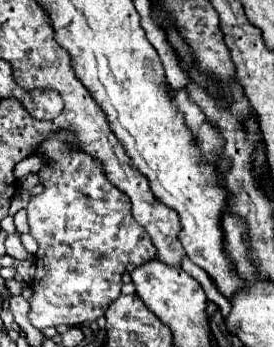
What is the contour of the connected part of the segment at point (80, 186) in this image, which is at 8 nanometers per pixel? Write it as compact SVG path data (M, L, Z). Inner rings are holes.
M57 129L47 135L41 143L39 157L45 161L39 171L39 183L43 185L43 193L31 197L27 205L29 233L37 241L39 251L35 253L37 275L31 283L33 297L29 299L29 319L31 325L43 331L45 327L57 325L81 325L93 323L101 315L105 315L107 307L121 295L123 273L129 263L141 265L155 257L155 247L149 235L137 225L131 217L129 197L119 191L105 175L103 165L83 149L73 149L75 133L71 129Z

